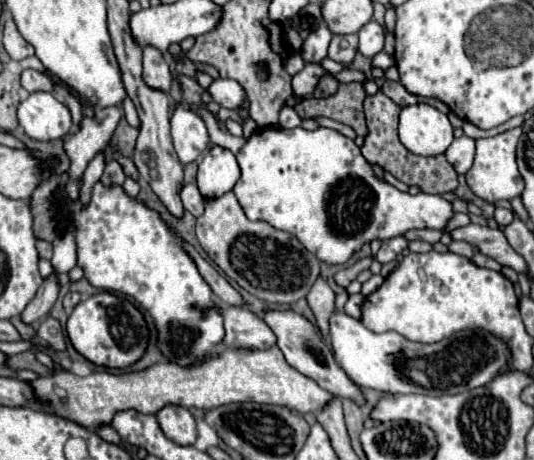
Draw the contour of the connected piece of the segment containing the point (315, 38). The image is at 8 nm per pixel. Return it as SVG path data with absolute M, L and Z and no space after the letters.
M321 25L313 33L309 33L309 37L305 39L305 43L301 47L303 61L305 63L319 63L321 59L325 59L331 37L333 37L333 33L327 29L327 25Z

